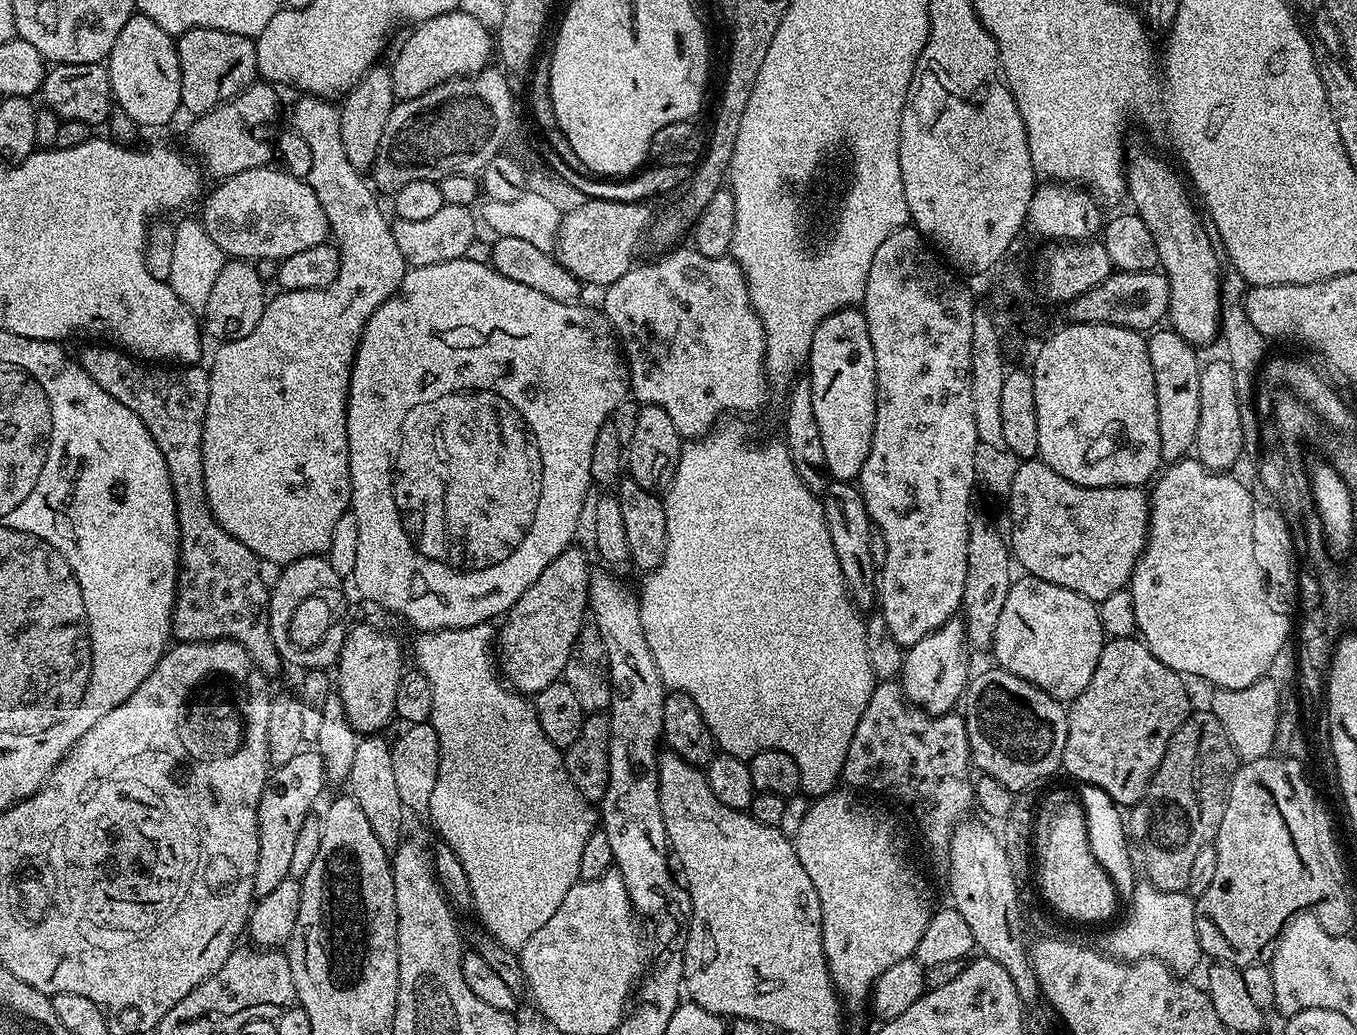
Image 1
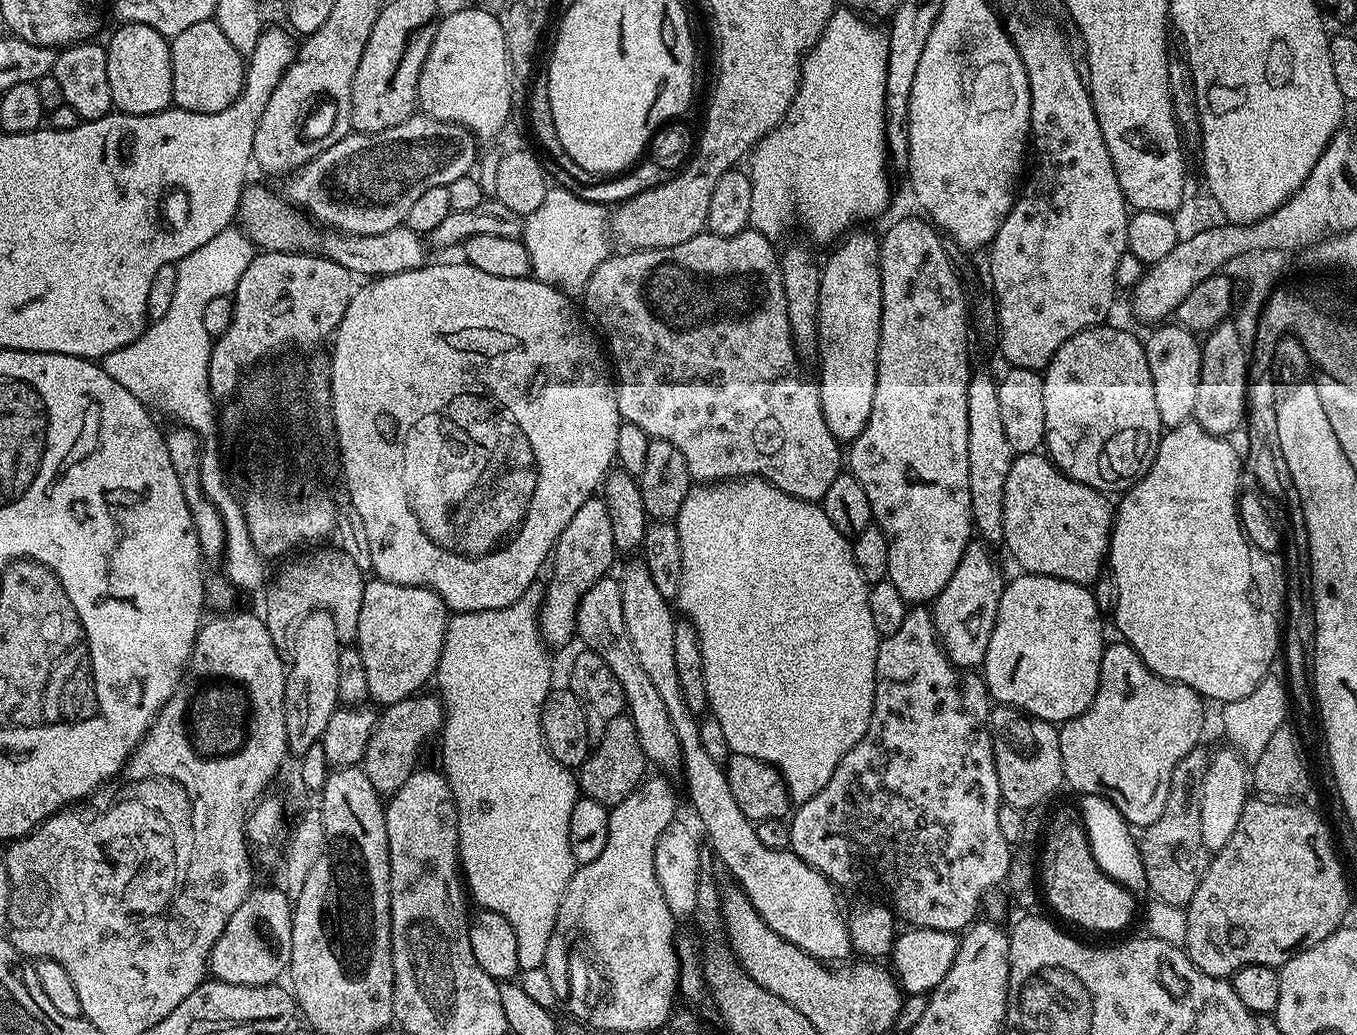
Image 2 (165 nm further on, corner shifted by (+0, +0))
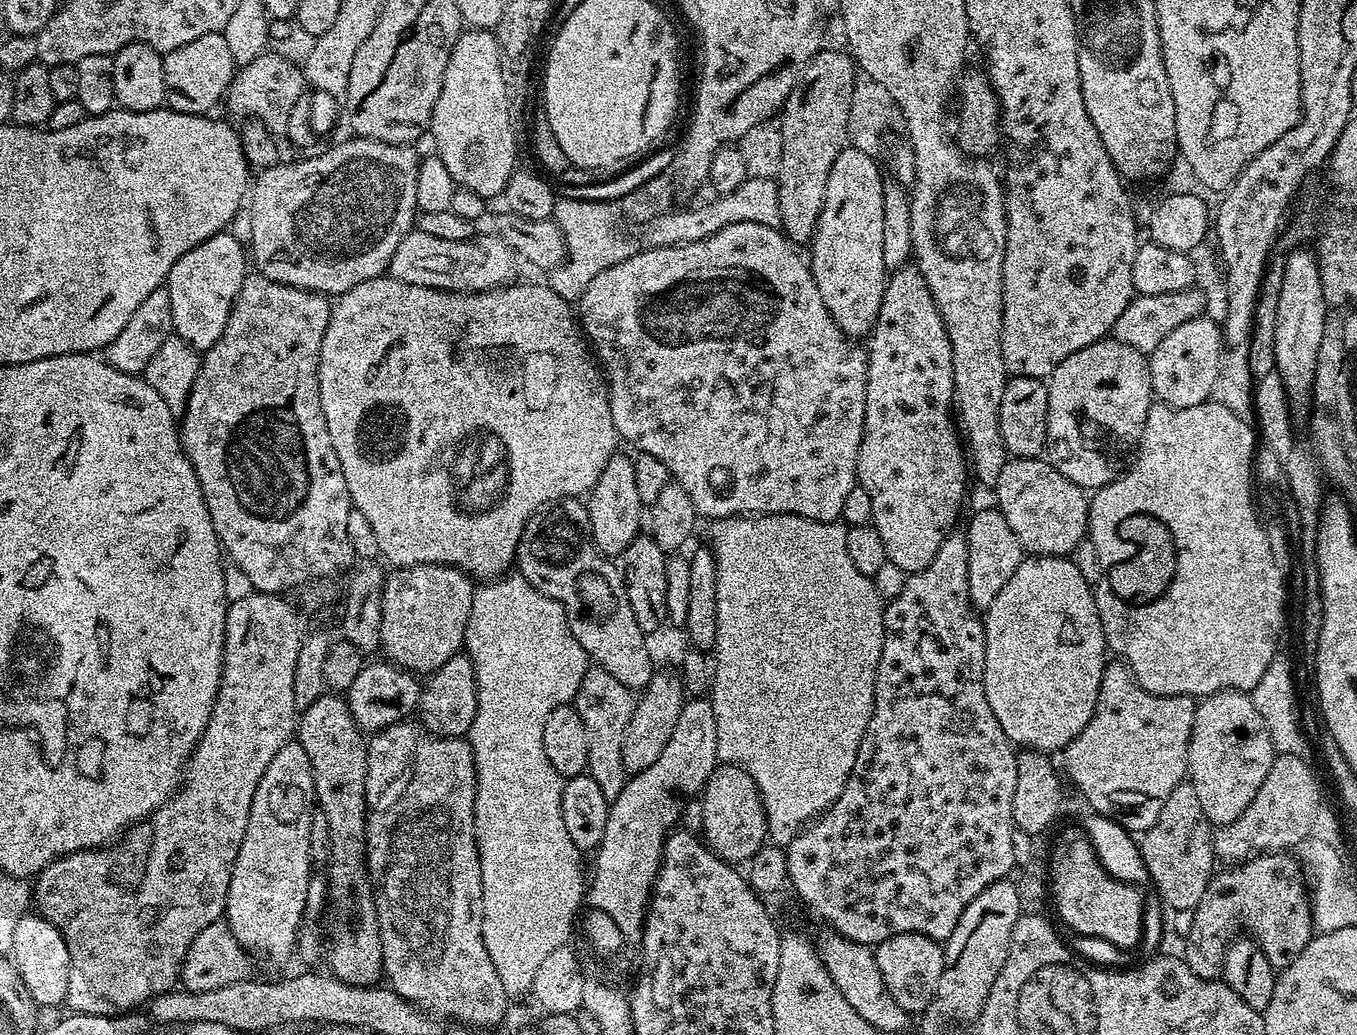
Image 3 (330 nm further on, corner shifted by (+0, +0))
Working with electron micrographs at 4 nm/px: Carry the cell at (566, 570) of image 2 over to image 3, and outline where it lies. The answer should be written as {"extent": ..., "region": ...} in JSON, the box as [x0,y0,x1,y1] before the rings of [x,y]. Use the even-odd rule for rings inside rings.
{"extent":[586,454,642,557],"region":[[[617,454],[610,458],[610,462],[606,462],[606,470],[602,470],[598,482],[587,493],[586,503],[592,543],[604,556],[623,557],[626,546],[630,546],[630,542],[641,535],[639,516],[642,505],[638,498],[638,485],[634,482],[634,459],[631,455]]]}

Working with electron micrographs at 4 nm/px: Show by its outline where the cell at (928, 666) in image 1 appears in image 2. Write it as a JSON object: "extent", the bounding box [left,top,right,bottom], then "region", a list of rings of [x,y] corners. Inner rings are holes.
{"extent":[930,543,1006,670],"region":[[[969,543],[962,554],[962,562],[958,562],[958,570],[954,570],[954,578],[950,578],[930,608],[944,653],[957,668],[972,670],[983,665],[984,655],[990,646],[990,634],[994,634],[998,602],[1004,593],[1006,576],[1000,573],[991,551],[993,549],[987,543]]]}

